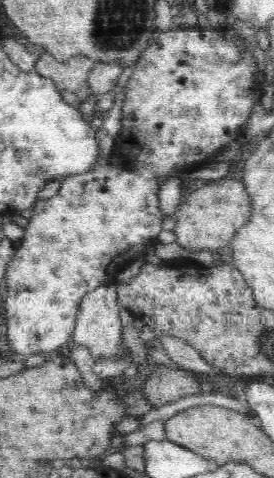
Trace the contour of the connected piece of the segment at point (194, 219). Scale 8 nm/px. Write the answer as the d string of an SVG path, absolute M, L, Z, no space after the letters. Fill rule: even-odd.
M230 175L208 181L202 188L190 194L183 194L182 201L174 216L175 243L191 251L215 251L225 247L243 223L247 223L251 213L251 199L247 195L242 179L232 179Z

